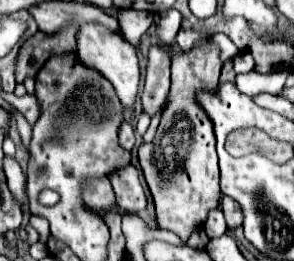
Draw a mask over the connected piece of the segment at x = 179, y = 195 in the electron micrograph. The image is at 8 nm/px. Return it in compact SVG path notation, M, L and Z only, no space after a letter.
M212 36L202 38L202 42L196 44L190 52L174 54L170 102L162 112L156 138L150 144L142 144L138 148L140 166L154 198L158 228L178 234L184 244L194 230L204 226L208 212L216 210L222 198L214 130L210 118L200 112L194 100L196 90L216 88L220 70L220 48L212 42Z

